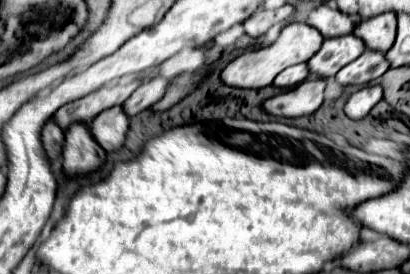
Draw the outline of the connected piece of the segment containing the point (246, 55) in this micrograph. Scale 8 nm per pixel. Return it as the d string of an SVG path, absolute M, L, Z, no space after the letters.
M287 24L279 38L269 44L269 46L263 46L263 48L257 48L257 50L249 50L249 52L243 52L241 56L237 56L235 60L231 60L223 70L221 70L221 80L227 84L227 86L235 86L235 88L265 88L269 86L275 76L279 72L283 72L287 66L293 66L293 64L299 64L299 62L307 62L321 46L323 42L323 36L307 26L307 24Z

